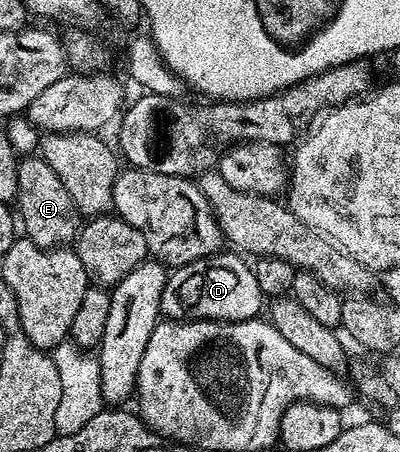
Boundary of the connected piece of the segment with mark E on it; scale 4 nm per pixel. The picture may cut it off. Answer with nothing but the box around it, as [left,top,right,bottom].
[16,157,79,249]

